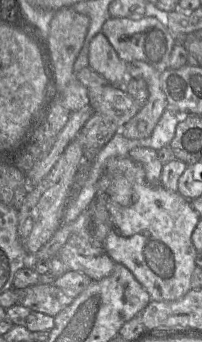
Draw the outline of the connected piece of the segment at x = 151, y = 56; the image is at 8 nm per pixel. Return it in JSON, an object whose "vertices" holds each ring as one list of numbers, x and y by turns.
{"vertices":[[144,16,133,18,110,17,102,26,104,34,113,46,121,60,126,63,141,61,155,68,159,73,168,70,169,59,178,37,156,17]]}

